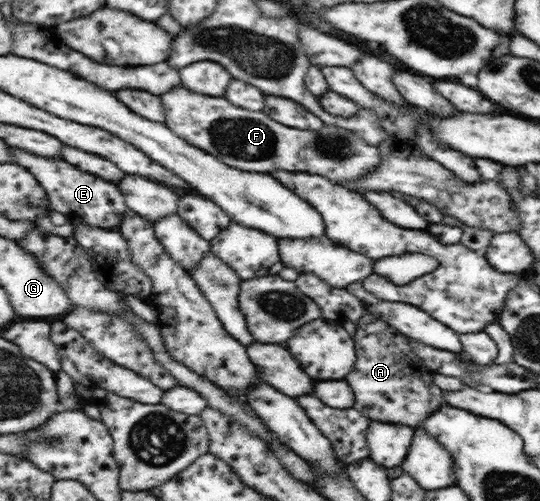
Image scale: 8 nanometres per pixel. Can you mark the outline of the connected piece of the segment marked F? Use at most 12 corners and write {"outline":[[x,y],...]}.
{"outline":[[176,88],[165,122],[246,172],[337,185],[376,170],[359,133],[288,128]]}

